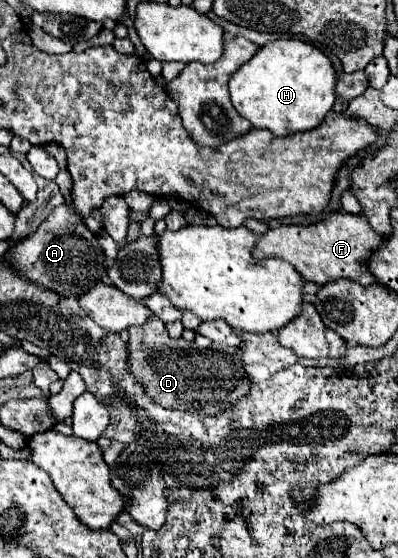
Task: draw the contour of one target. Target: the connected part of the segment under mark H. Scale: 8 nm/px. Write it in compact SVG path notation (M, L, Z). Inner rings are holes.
M275 40L271 44L265 44L257 50L257 54L243 64L243 68L237 70L237 74L231 76L229 80L229 94L235 110L249 120L255 128L265 128L273 130L275 136L287 136L295 132L305 132L317 128L327 112L333 108L335 102L335 70L331 66L331 60L311 46L309 42L303 40Z

